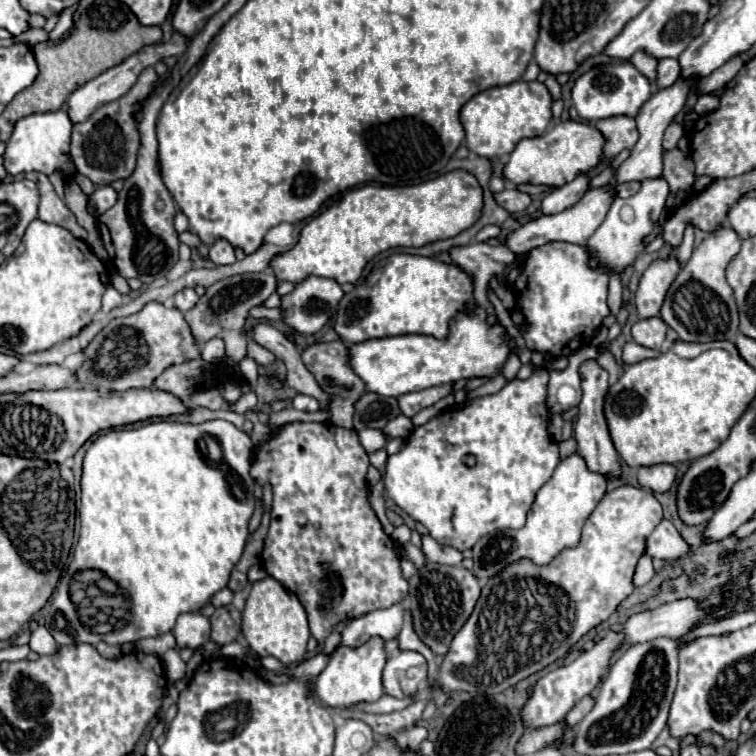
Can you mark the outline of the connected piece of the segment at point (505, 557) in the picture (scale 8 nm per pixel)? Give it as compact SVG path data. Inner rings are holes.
M581 455L563 459L553 477L539 489L535 503L527 515L527 523L521 529L503 529L495 535L481 537L473 547L473 569L471 573L485 585L487 579L499 575L507 565L521 559L531 559L535 565L549 565L563 549L577 547L581 541L581 529L597 503L607 493L607 479L587 471Z

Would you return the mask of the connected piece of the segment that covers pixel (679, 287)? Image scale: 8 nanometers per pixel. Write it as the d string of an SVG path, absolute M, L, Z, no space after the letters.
M721 227L709 233L705 241L693 251L685 269L679 271L671 283L665 303L661 307L661 319L687 343L709 343L709 341L733 341L737 337L737 305L733 291L725 279L725 269L731 259L739 253L741 239L731 227Z

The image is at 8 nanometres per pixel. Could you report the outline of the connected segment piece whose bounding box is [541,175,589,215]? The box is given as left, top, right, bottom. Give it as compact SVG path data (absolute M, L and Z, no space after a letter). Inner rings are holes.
M579 175L579 179L573 179L571 183L555 189L553 193L549 193L543 203L541 203L541 211L545 215L553 215L553 213L561 213L565 211L567 207L575 205L587 191L587 185L589 185L589 179L585 175Z

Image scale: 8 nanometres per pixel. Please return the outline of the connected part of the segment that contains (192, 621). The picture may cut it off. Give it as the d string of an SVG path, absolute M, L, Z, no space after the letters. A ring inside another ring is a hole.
M187 613L179 615L175 627L173 627L177 649L197 649L209 641L211 635L211 623L201 613Z

